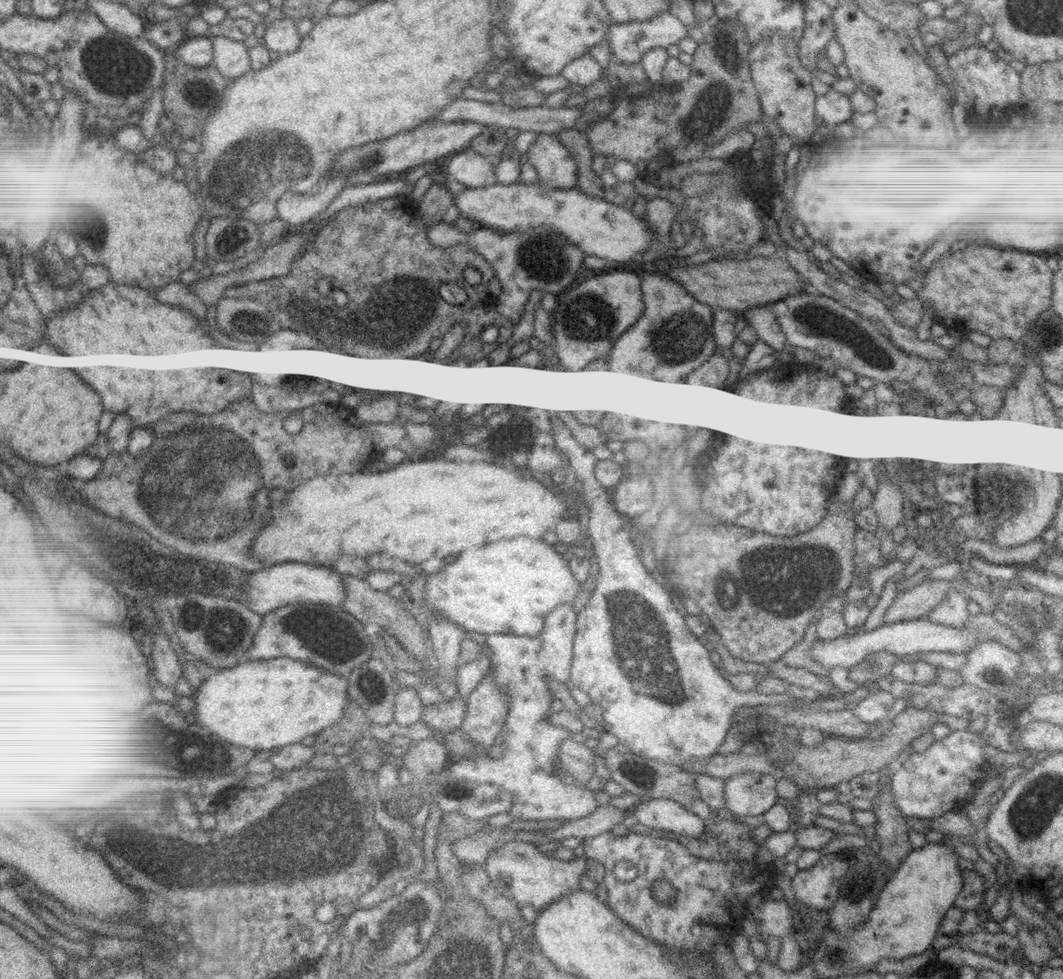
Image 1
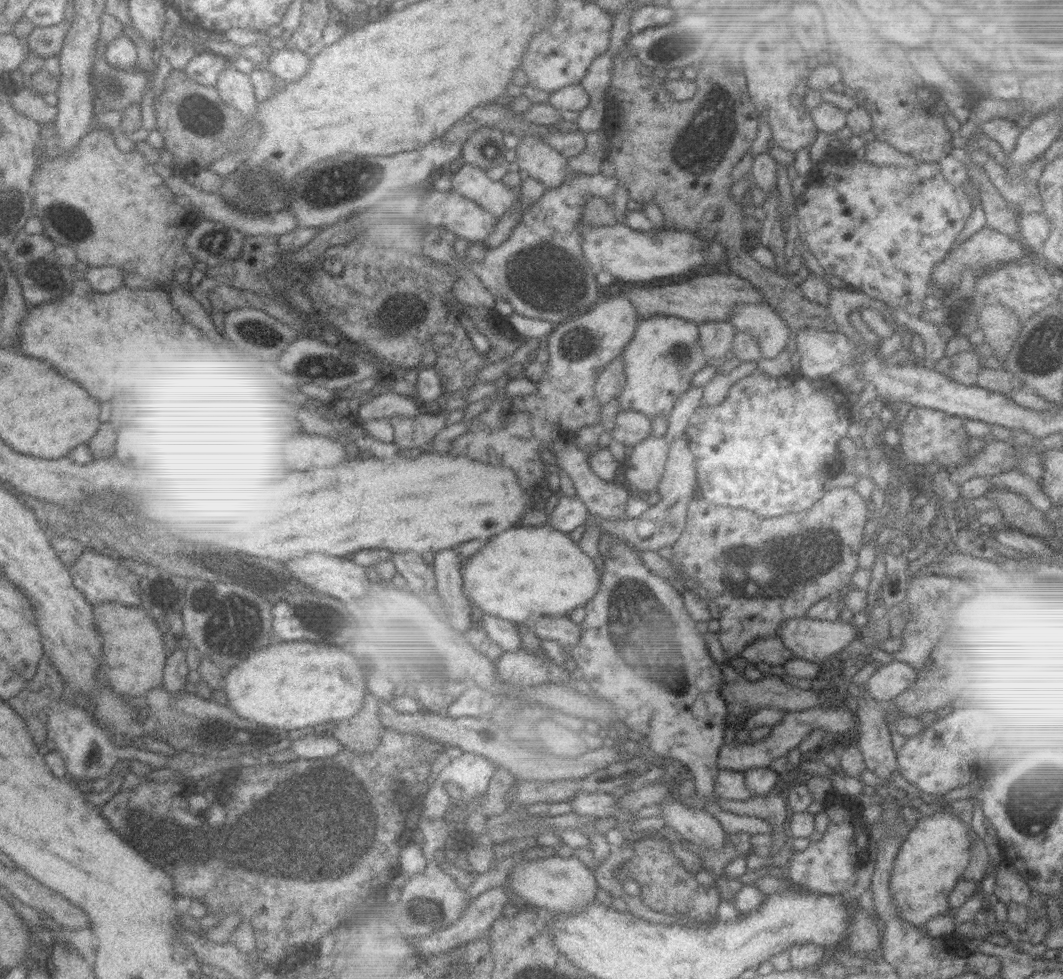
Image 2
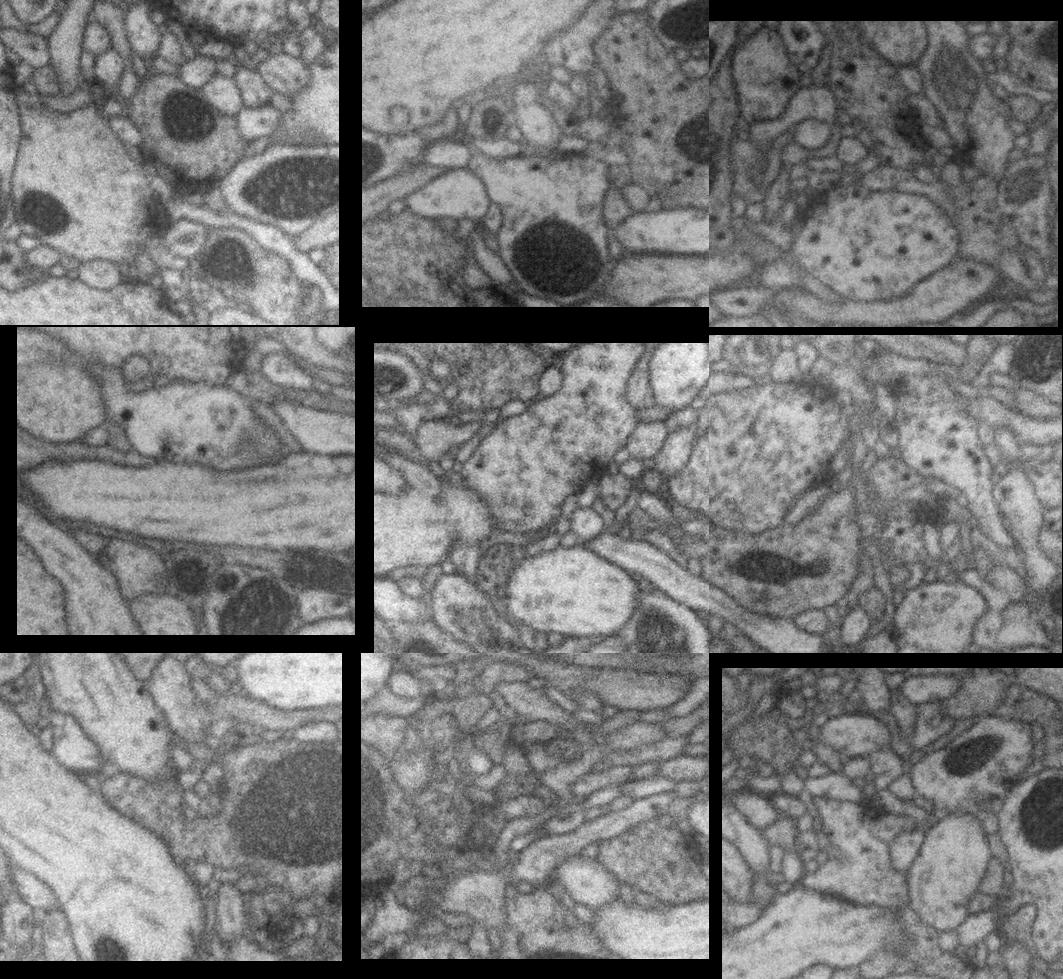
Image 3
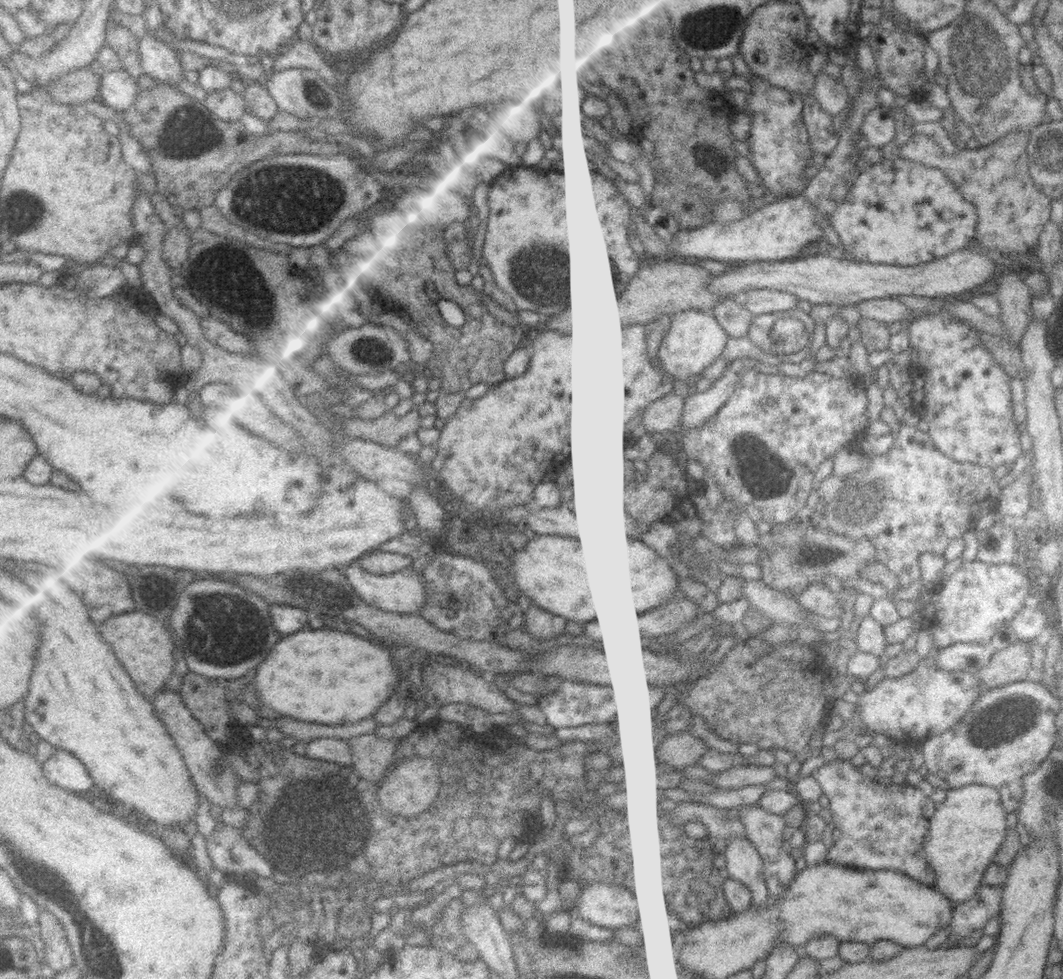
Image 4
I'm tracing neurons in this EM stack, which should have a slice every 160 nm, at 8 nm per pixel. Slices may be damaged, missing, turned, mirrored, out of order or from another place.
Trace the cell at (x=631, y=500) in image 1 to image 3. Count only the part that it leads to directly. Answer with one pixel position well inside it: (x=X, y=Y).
(x=673, y=454)

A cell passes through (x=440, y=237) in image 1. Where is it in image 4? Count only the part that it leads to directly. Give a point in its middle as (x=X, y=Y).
(x=539, y=242)

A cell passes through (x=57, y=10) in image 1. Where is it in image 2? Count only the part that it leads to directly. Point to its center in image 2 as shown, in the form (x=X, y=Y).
(x=51, y=7)

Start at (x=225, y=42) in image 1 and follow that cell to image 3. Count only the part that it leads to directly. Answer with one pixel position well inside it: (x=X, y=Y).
(x=221, y=91)

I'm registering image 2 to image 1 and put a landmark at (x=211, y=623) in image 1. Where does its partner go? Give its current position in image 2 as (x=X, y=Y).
(x=213, y=603)

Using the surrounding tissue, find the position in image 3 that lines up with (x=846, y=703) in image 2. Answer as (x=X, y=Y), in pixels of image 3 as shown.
(x=859, y=718)

